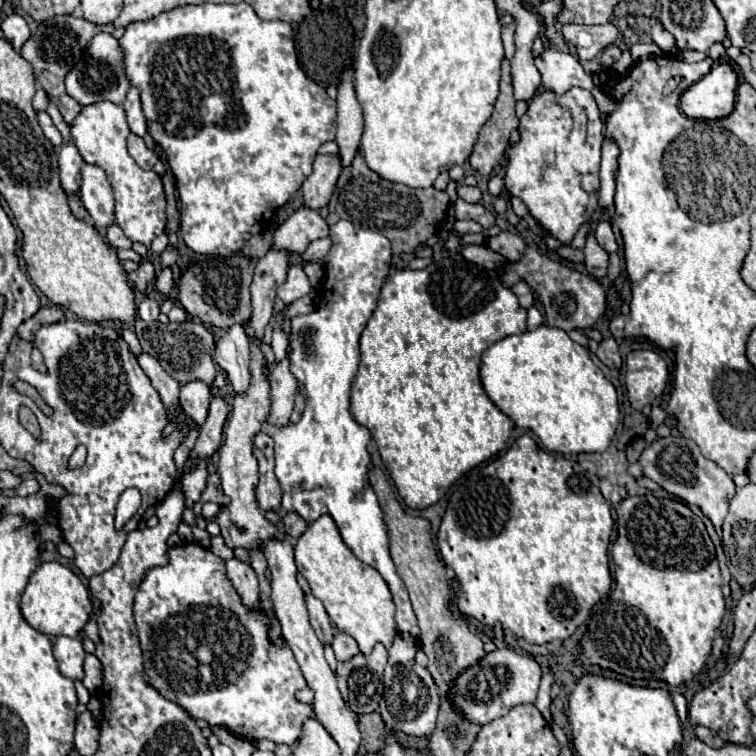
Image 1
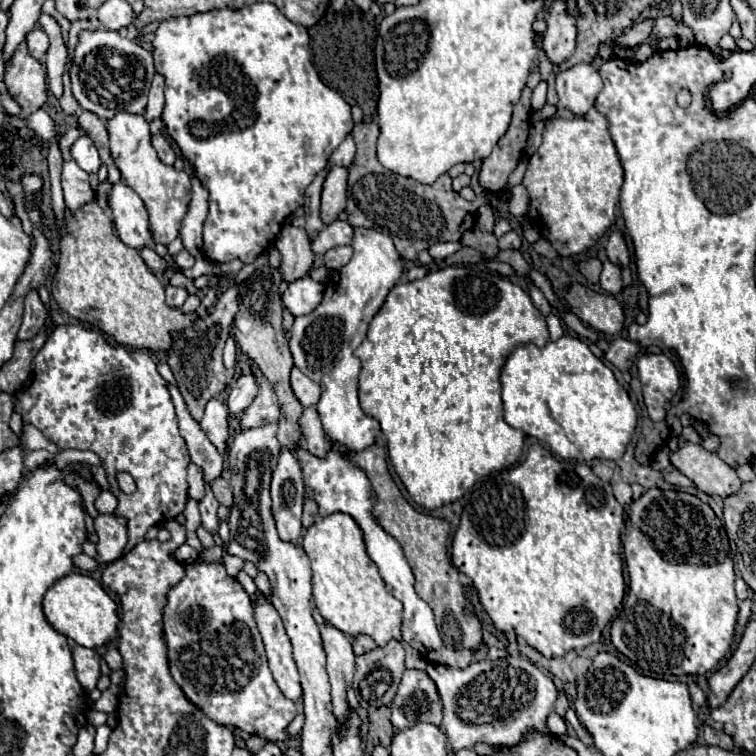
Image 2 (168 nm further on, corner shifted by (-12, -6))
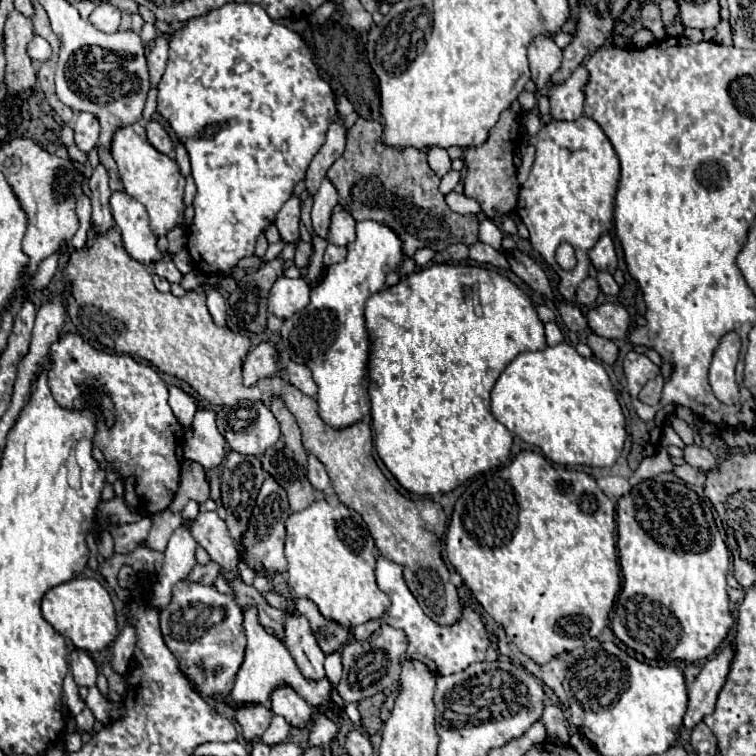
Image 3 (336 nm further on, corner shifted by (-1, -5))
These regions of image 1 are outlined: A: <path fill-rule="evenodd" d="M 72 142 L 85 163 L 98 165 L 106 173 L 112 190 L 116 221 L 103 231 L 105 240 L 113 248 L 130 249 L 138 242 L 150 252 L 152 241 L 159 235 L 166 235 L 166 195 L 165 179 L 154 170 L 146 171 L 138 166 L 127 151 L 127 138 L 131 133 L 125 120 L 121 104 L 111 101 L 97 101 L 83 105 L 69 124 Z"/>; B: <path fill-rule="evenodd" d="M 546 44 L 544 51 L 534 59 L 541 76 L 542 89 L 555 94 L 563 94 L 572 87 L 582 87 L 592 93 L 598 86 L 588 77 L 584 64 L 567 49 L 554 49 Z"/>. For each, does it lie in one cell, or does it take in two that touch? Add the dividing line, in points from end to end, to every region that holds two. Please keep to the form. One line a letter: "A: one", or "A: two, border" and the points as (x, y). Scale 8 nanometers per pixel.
A: two, border (115, 221), (121, 231), (134, 242)
B: one

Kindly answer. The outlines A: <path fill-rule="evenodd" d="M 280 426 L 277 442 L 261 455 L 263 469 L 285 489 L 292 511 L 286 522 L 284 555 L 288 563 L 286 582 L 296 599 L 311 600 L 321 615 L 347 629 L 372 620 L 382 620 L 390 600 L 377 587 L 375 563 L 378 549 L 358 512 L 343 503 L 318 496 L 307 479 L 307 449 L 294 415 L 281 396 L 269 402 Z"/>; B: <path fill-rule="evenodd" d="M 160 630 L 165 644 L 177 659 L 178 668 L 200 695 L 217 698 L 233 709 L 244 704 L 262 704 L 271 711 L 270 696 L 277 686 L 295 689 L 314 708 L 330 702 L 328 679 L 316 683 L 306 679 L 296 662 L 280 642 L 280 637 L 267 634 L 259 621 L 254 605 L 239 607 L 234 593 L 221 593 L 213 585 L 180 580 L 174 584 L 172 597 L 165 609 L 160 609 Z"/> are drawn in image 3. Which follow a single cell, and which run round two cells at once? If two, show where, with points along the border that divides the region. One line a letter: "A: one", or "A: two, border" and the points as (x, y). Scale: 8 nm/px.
A: two, border (317, 495), (309, 505), (292, 513)
B: two, border (243, 608), (241, 612), (244, 657), (227, 696), (231, 700), (244, 703)

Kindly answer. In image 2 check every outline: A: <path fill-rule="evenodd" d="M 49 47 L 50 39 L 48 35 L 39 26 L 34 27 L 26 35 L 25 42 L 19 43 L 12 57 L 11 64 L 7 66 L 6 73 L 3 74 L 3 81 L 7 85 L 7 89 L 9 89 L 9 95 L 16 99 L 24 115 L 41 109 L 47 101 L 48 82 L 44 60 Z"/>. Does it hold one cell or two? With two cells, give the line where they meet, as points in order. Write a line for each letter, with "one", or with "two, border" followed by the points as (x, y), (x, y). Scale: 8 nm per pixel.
A: two, border (26, 42), (27, 50), (43, 62)

